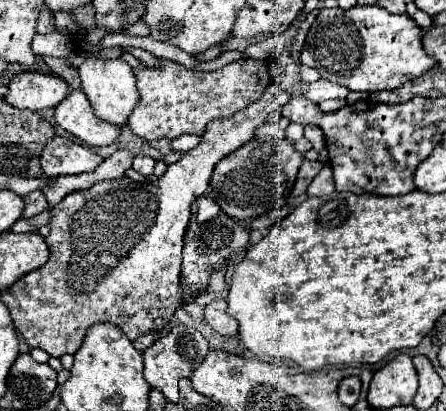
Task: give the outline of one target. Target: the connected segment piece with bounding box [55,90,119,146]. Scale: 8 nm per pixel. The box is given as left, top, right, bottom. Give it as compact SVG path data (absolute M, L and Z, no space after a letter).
M73 90L55 106L55 122L89 146L107 146L119 136L117 126L93 116L91 104L81 90Z

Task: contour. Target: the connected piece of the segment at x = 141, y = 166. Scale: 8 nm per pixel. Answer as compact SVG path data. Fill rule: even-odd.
M139 154L139 156L135 156L135 160L133 160L133 170L137 170L137 172L143 174L143 176L151 176L151 174L153 174L153 166L155 166L155 160L153 160L151 156Z

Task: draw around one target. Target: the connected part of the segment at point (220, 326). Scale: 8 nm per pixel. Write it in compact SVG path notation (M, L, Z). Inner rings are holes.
M217 298L205 306L205 322L223 336L235 336L237 334L237 320L233 320L227 314L227 302Z

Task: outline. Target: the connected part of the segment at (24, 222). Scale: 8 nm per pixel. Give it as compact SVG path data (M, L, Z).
M49 212L33 216L33 218L19 218L9 230L11 232L37 232L41 226L45 226L49 222Z

